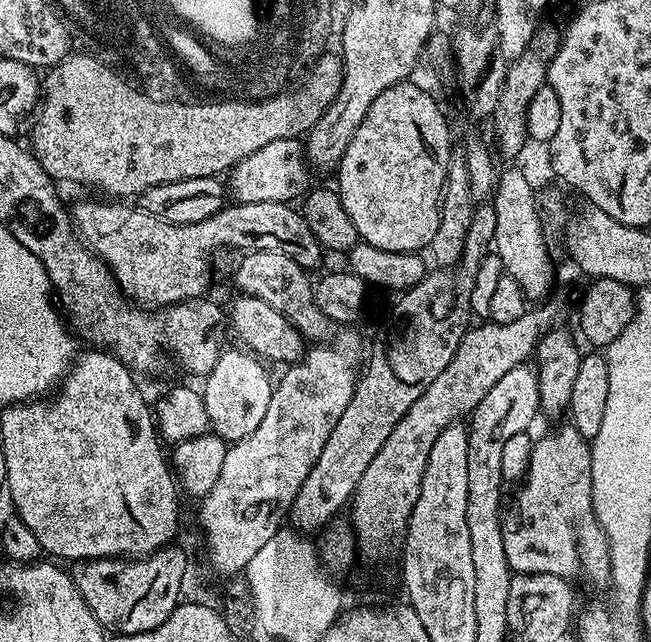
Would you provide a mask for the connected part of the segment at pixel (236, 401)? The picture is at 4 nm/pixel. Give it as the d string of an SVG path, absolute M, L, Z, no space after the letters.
M231 348L221 352L212 371L202 380L202 395L211 431L226 442L246 438L246 434L250 434L261 424L262 418L266 418L266 406L270 406L274 387L274 380L264 373L265 361L247 350Z

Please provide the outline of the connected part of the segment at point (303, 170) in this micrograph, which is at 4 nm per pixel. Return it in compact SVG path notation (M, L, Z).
M299 139L270 142L269 145L262 146L262 150L254 150L254 154L250 154L231 168L226 176L226 188L231 199L237 204L250 202L292 204L309 191L308 168L310 169L310 164L306 159L304 145Z

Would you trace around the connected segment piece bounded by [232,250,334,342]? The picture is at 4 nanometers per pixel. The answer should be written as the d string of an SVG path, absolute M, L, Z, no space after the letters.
M248 250L236 264L236 269L232 272L232 280L236 283L236 292L245 296L262 298L266 306L274 306L286 322L290 322L300 331L305 341L324 342L334 331L334 325L322 310L318 310L318 302L314 291L313 277L294 258L286 258L286 254L278 254L278 250L258 250L257 252Z

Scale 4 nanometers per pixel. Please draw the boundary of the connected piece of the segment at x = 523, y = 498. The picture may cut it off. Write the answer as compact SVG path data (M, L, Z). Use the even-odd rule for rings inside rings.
M565 422L561 428L546 433L541 440L533 443L528 471L517 488L520 489L516 492L516 508L509 512L507 509L500 521L502 546L506 548L506 562L510 562L513 573L522 576L554 574L573 578L581 572L586 583L607 589L612 579L610 546L592 505L592 449L575 424Z

